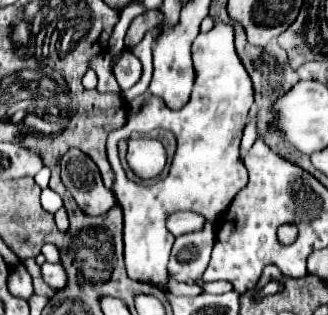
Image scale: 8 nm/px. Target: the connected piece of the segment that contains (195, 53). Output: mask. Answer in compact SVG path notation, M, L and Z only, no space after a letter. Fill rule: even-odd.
M216 23L208 33L200 33L192 43L192 59L196 81L190 101L174 111L161 98L152 95L144 99L126 127L112 131L108 137L108 161L116 173L114 195L124 209L124 261L128 277L144 283L168 281L168 259L174 235L166 229L166 217L174 211L196 211L206 221L216 221L230 205L234 195L248 183L248 173L240 155L240 139L248 111L254 103L252 79L240 63L234 47L232 23ZM152 129L168 129L174 133L178 149L172 159L170 173L156 183L134 183L126 177L118 159L120 135L132 131L150 133Z

